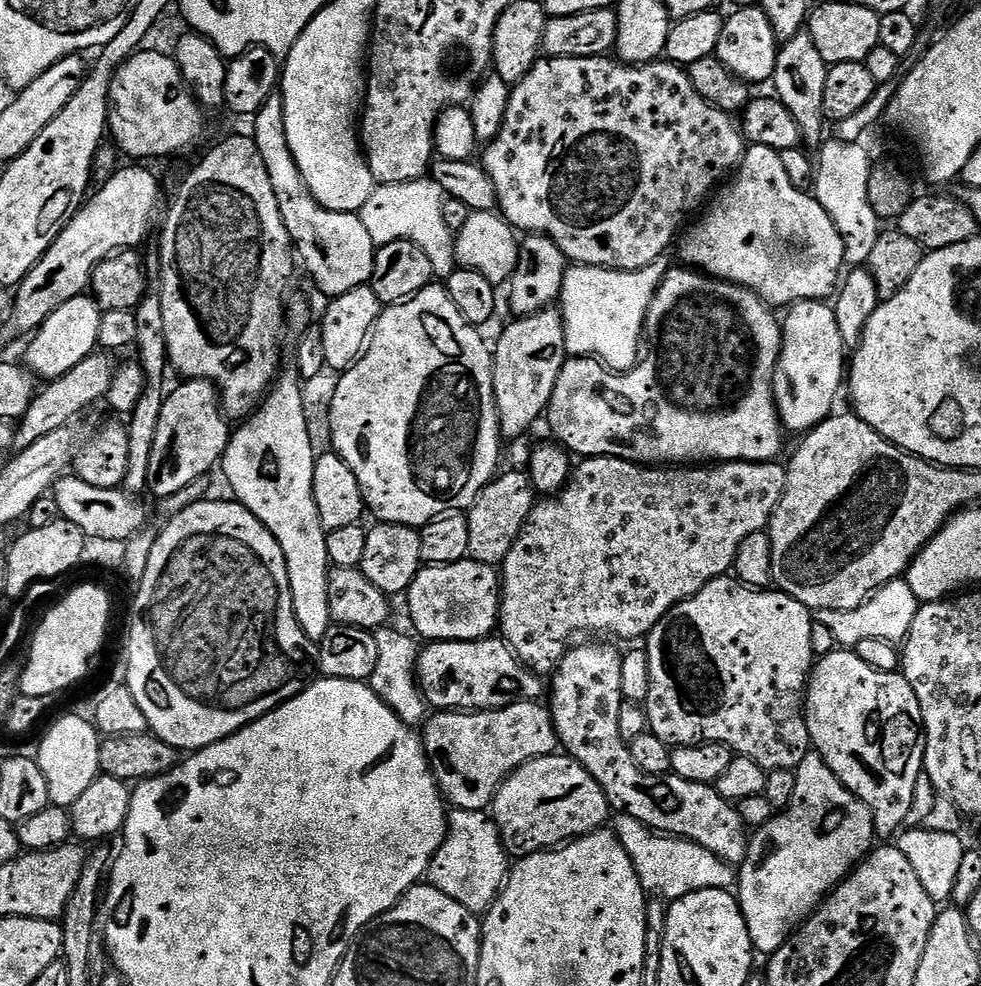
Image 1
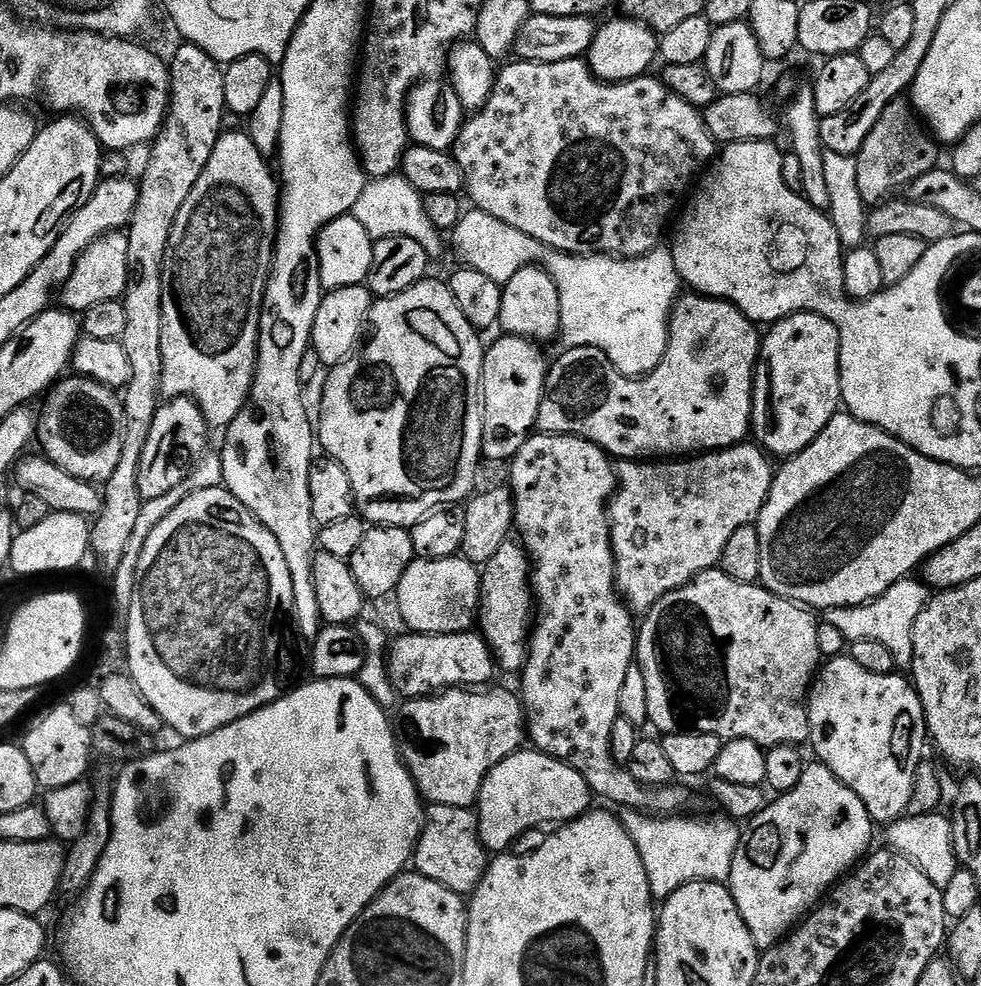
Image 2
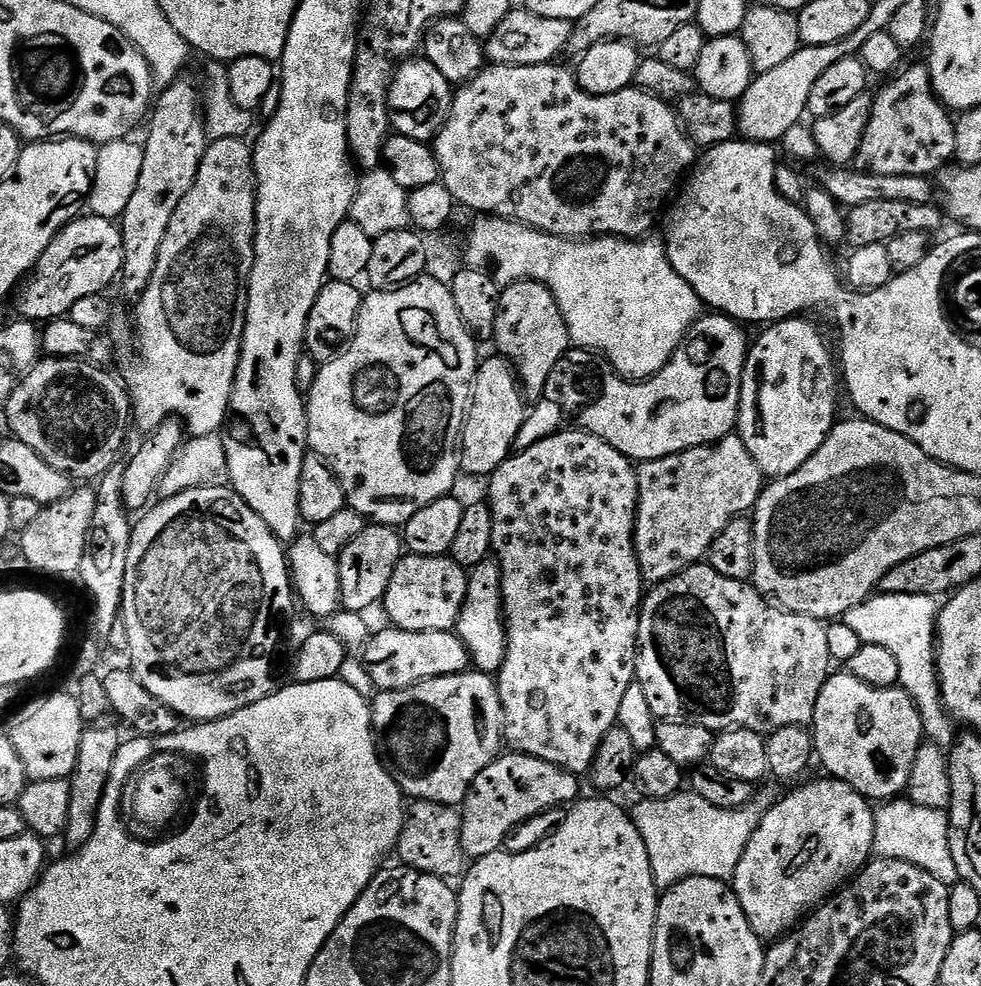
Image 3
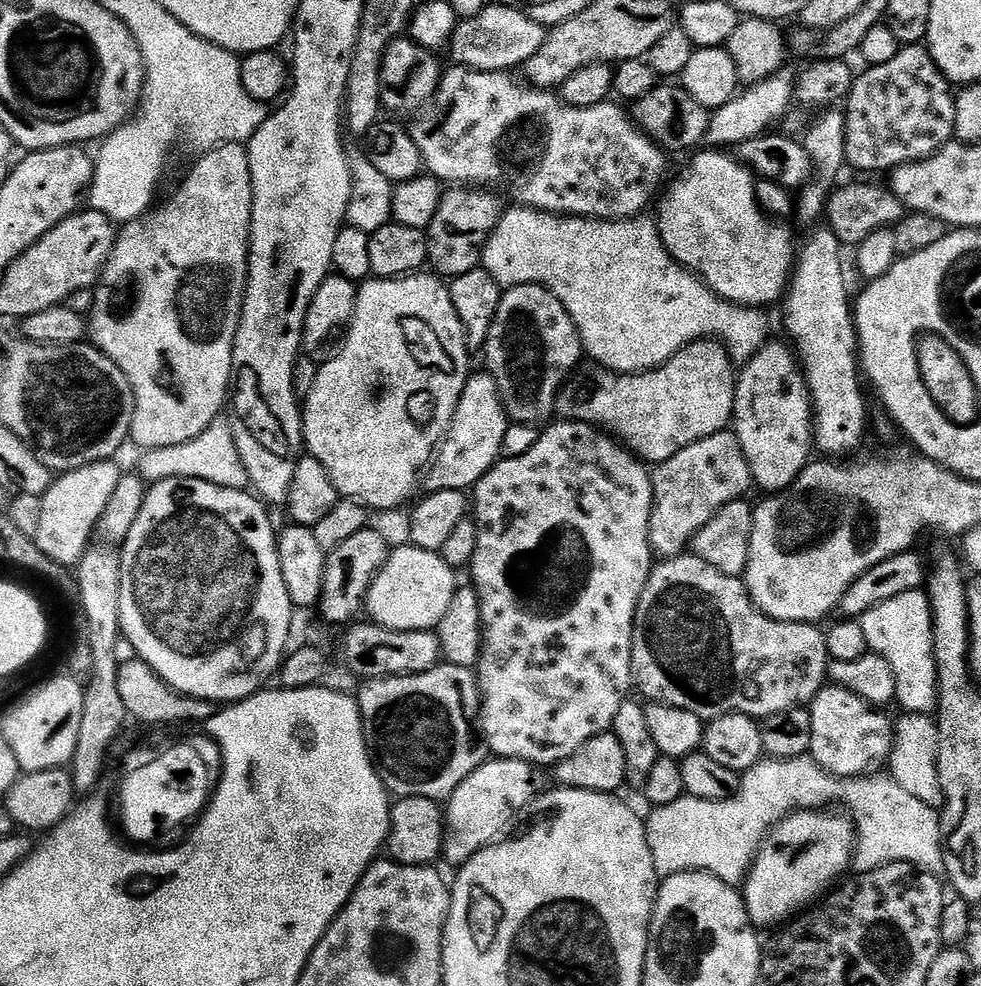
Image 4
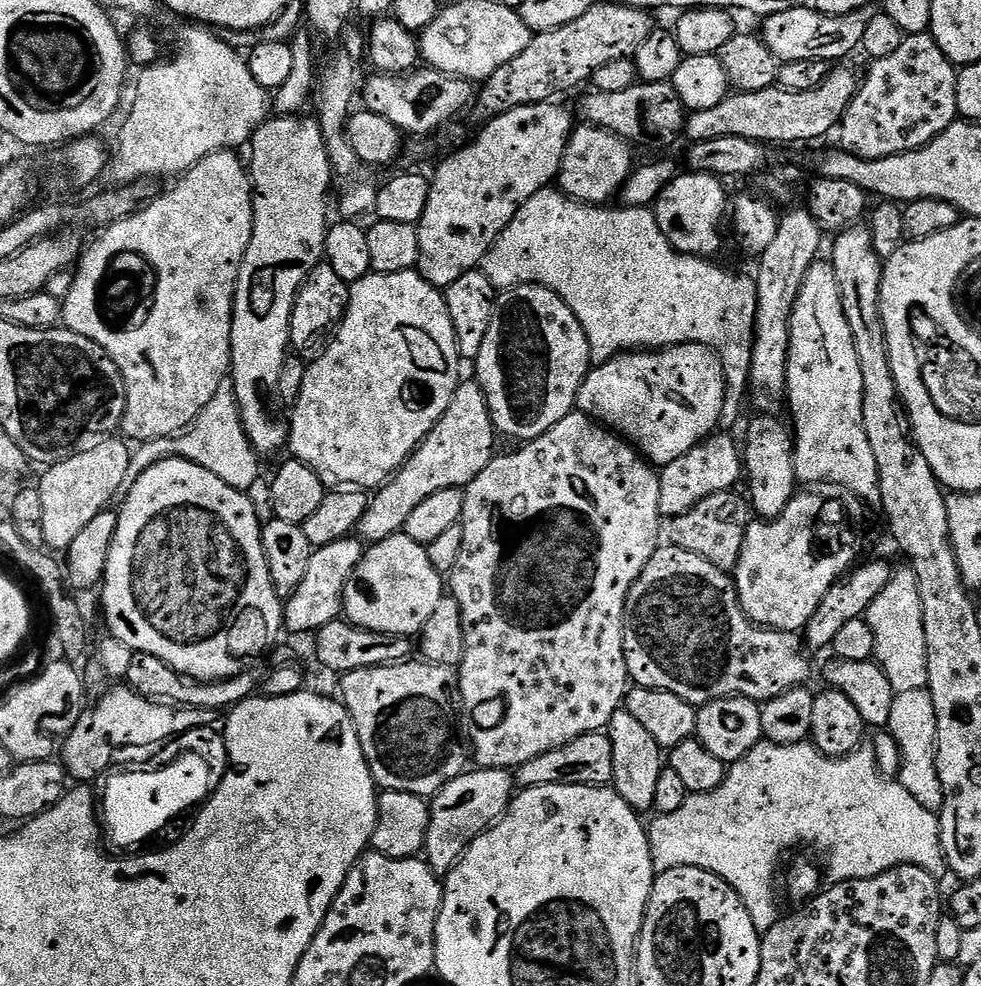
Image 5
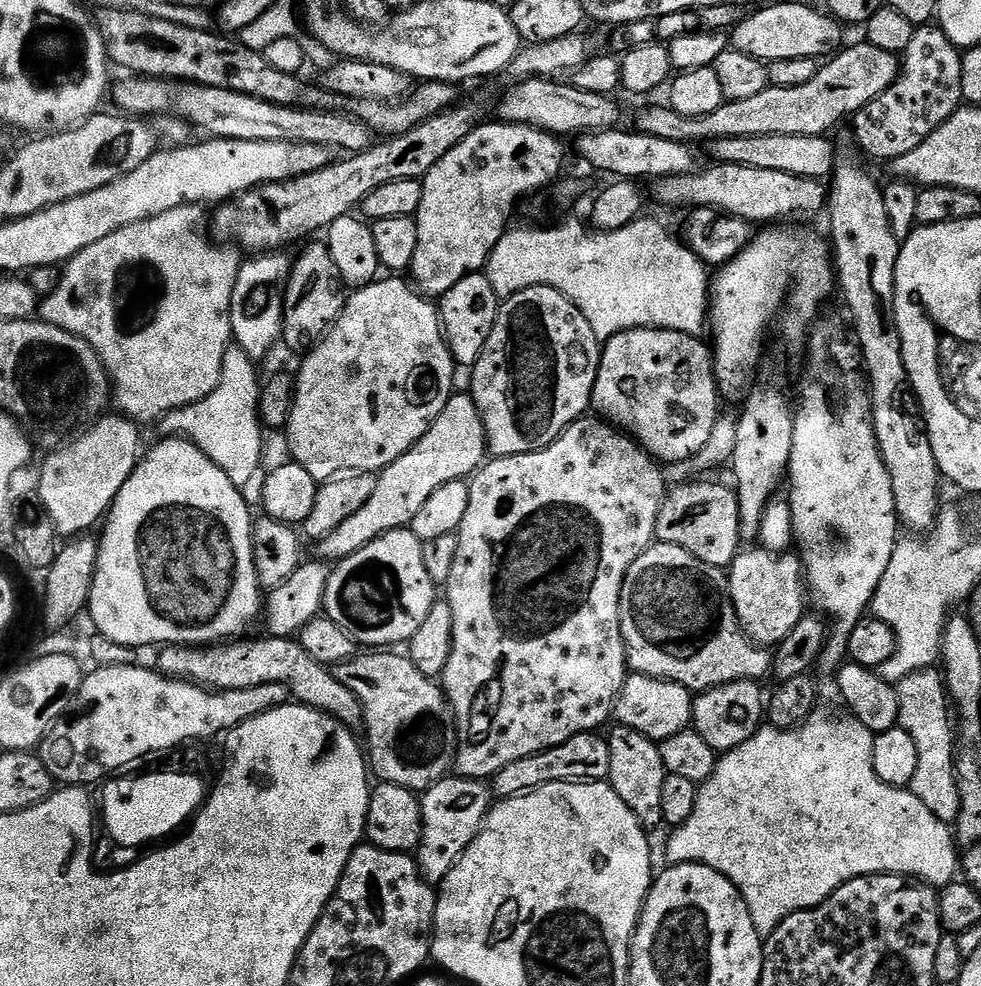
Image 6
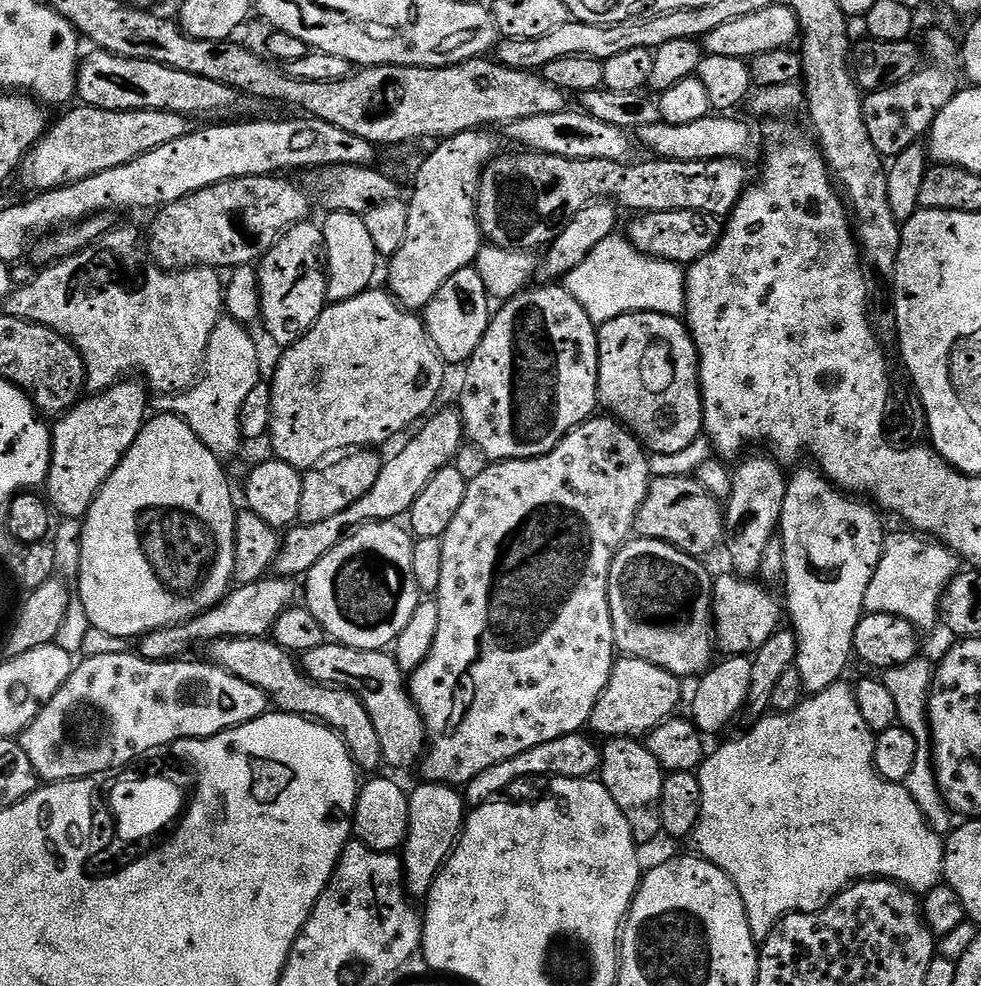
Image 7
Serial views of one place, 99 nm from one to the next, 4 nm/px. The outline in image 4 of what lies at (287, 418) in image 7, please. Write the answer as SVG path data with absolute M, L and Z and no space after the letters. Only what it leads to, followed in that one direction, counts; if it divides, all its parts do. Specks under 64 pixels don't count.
M413 274L411 276L401 276L395 280L382 280L379 278L369 278L359 285L356 293L356 319L352 321L350 327L347 329L346 335L343 337L342 345L344 349L341 352L337 351L333 355L331 360L323 361L319 365L320 373L312 380L312 389L308 392L308 401L305 399L302 404L302 415L304 418L304 448L307 455L313 456L318 462L322 462L322 466L326 466L326 470L330 474L330 478L334 482L337 493L345 500L353 500L356 504L362 504L367 506L373 513L376 512L392 512L395 508L400 508L412 495L416 492L416 487L421 487L422 477L425 475L426 469L431 465L442 441L449 435L452 427L452 420L456 417L456 411L458 410L458 402L462 398L462 392L466 386L470 375L470 367L468 368L468 355L470 355L470 349L468 347L468 339L464 333L464 327L462 322L458 318L458 310L454 310L454 302L450 298L448 293L448 284L445 283L439 275L431 274L432 276L424 276L425 274Z

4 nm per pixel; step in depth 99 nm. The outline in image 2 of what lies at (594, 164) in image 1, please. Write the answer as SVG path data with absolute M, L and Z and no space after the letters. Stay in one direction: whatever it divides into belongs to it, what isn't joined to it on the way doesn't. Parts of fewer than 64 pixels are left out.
M584 58L549 64L535 64L529 60L512 63L505 63L497 71L496 85L486 106L482 106L480 112L473 112L465 119L464 129L456 139L454 155L458 166L462 166L466 196L476 203L473 205L479 211L498 218L498 222L506 222L506 226L514 226L514 230L522 230L522 234L538 238L538 242L542 242L547 248L569 252L571 256L615 256L636 260L639 256L646 256L661 247L663 240L660 239L663 238L668 223L670 228L678 209L693 191L692 179L696 175L699 177L713 163L718 152L718 143L708 129L701 109L690 106L690 102L686 102L678 94L674 94L674 90L666 87L663 79L656 77L655 80L655 75L652 74L639 76L621 84L607 84L596 77Z

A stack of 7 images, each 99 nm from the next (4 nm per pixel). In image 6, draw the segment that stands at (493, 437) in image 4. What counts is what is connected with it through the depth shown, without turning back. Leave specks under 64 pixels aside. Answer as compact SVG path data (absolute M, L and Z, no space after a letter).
M452 395L442 414L438 414L430 430L418 438L416 445L378 473L374 494L370 494L366 506L356 514L350 514L342 526L330 530L326 538L315 541L314 548L320 555L317 557L324 562L339 562L374 542L374 538L390 530L409 527L414 514L422 508L422 502L426 502L438 486L471 477L485 463L487 447L482 420L471 395Z

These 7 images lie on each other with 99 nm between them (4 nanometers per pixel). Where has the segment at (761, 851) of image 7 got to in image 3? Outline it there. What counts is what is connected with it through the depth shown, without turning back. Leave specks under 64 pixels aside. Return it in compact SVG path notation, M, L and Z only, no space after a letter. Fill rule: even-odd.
M681 790L665 800L640 798L637 801L630 808L630 815L642 834L642 842L646 842L646 854L650 854L650 870L660 890L670 889L678 882L695 876L731 881L762 817L761 809L756 809L756 806L710 806L706 798L697 796L691 790ZM897 798L884 803L875 809L876 825L874 826L874 852L885 860L910 862L926 874L934 874L938 882L953 885L960 880L958 866L954 866L954 854L950 854L950 826L945 810L930 810L918 806L907 798Z

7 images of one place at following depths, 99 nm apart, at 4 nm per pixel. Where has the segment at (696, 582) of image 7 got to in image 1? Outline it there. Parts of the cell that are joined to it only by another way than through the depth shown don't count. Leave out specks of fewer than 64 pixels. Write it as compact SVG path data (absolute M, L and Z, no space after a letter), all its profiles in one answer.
M731 575L720 576L714 582L702 586L698 594L680 600L660 619L658 626L646 637L646 651L650 662L650 694L646 701L648 727L655 736L669 746L678 744L725 744L737 756L745 756L766 770L795 769L810 755L808 723L804 717L804 701L808 691L808 678L814 667L814 653L810 646L810 634L814 616L810 609L794 597L779 590L748 588Z

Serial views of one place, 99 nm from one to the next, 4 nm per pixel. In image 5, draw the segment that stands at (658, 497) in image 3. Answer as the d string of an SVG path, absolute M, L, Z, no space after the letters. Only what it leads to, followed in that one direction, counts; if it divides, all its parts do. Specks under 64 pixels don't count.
M713 434L694 450L674 458L674 462L659 469L660 478L660 511L665 517L675 518L688 512L707 496L719 492L731 492L737 487L740 476L745 475L745 457L741 445L735 444L728 436Z

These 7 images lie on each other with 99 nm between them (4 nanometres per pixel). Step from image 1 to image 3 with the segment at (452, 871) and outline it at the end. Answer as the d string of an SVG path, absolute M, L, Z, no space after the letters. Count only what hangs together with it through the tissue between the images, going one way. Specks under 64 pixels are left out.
M417 800L407 809L398 856L407 867L441 878L463 877L466 857L462 844L462 816L455 807L429 800Z

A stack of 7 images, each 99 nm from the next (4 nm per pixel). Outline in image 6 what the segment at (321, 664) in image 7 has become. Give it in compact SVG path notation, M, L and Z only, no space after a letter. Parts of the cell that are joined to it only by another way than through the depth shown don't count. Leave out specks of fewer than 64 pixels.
M368 650L363 654L357 654L351 660L347 660L345 664L338 664L332 668L334 678L338 678L338 682L342 682L342 686L350 686L350 690L354 690L354 694L358 698L358 702L362 702L362 710L364 711L363 731L368 732L368 744L366 740L366 756L370 761L370 768L373 773L380 775L379 779L386 784L394 786L402 786L408 788L411 792L423 794L430 786L434 786L438 781L445 779L449 775L450 769L453 767L456 758L456 722L452 715L452 706L448 703L448 697L444 695L443 687L433 677L422 674L422 670L418 670L418 666L414 666L414 662L408 659L407 655L398 653L396 650Z

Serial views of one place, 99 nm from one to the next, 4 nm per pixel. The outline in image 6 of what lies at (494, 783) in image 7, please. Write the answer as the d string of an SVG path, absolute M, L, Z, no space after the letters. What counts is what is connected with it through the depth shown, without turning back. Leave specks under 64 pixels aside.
M599 731L583 732L574 734L562 746L554 746L542 750L538 754L530 754L526 758L518 758L518 762L510 762L508 766L502 766L496 775L491 777L490 788L497 797L518 796L522 792L533 792L536 788L546 786L550 782L570 782L579 784L581 782L604 782L610 774L610 746L607 739Z

